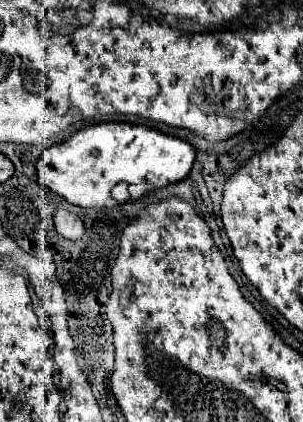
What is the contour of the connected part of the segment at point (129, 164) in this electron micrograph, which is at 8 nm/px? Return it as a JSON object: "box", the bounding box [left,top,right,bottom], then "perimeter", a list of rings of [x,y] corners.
{"box":[37,122,195,208],"perimeter":[[[103,122],[87,126],[67,140],[53,144],[37,162],[39,184],[47,186],[67,202],[81,208],[111,208],[117,200],[111,198],[111,188],[125,180],[133,200],[143,194],[183,180],[195,158],[195,148],[175,136],[161,134],[149,126],[133,126],[125,122]]]}

